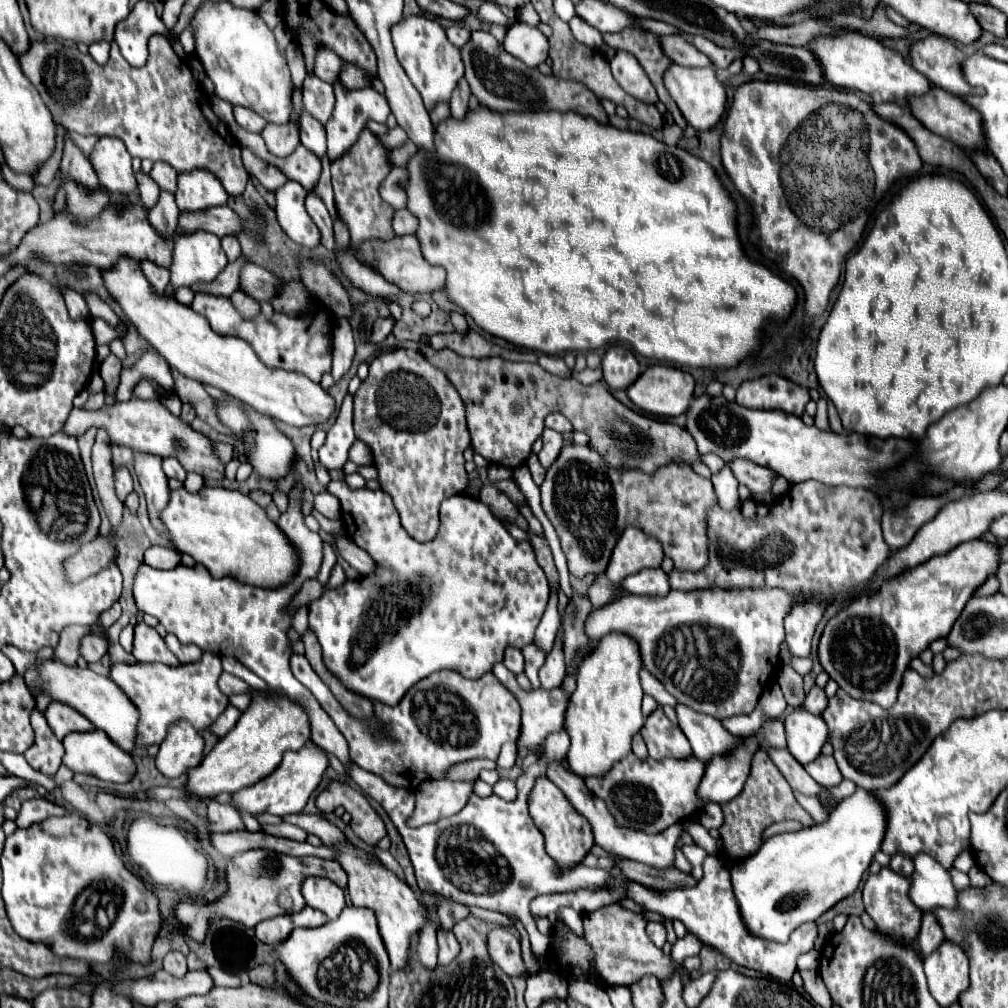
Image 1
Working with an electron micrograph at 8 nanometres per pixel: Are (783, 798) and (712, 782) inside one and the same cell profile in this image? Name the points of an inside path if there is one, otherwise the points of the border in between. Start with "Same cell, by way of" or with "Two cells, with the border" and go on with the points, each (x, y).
Two cells, with the border (720, 805), (732, 800), (732, 798), (736, 798), (740, 794), (751, 772), (754, 754), (759, 748)

